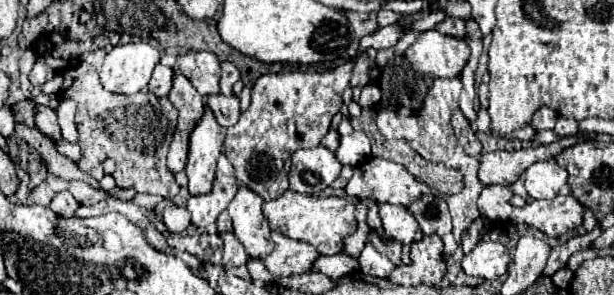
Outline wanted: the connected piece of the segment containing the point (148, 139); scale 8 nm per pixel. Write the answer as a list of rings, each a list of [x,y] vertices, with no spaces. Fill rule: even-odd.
[[[82,61],[74,69],[64,69],[64,85],[62,97],[70,97],[78,103],[76,125],[78,125],[78,145],[82,149],[82,157],[76,161],[78,169],[92,175],[94,179],[102,179],[102,163],[112,157],[116,164],[114,178],[118,187],[132,187],[138,193],[132,203],[146,209],[153,209],[163,199],[172,199],[180,187],[174,175],[162,169],[172,135],[176,131],[178,111],[168,101],[168,97],[156,97],[150,91],[140,91],[134,95],[116,95],[102,87],[98,79],[96,67]]]

